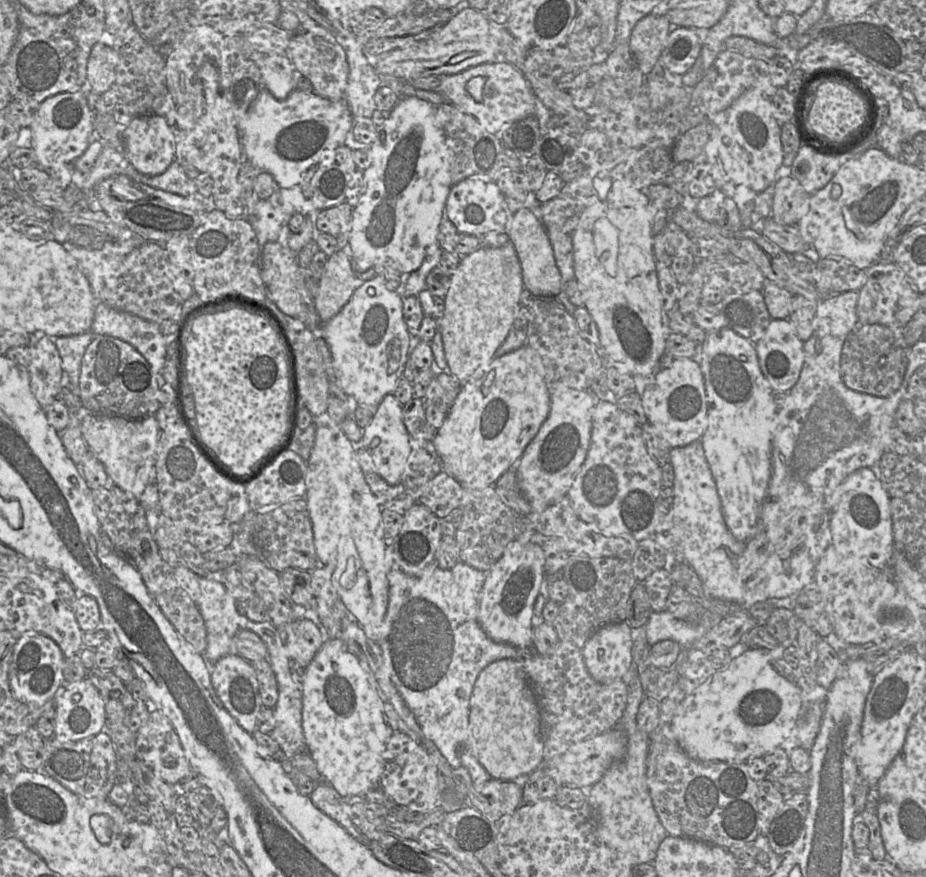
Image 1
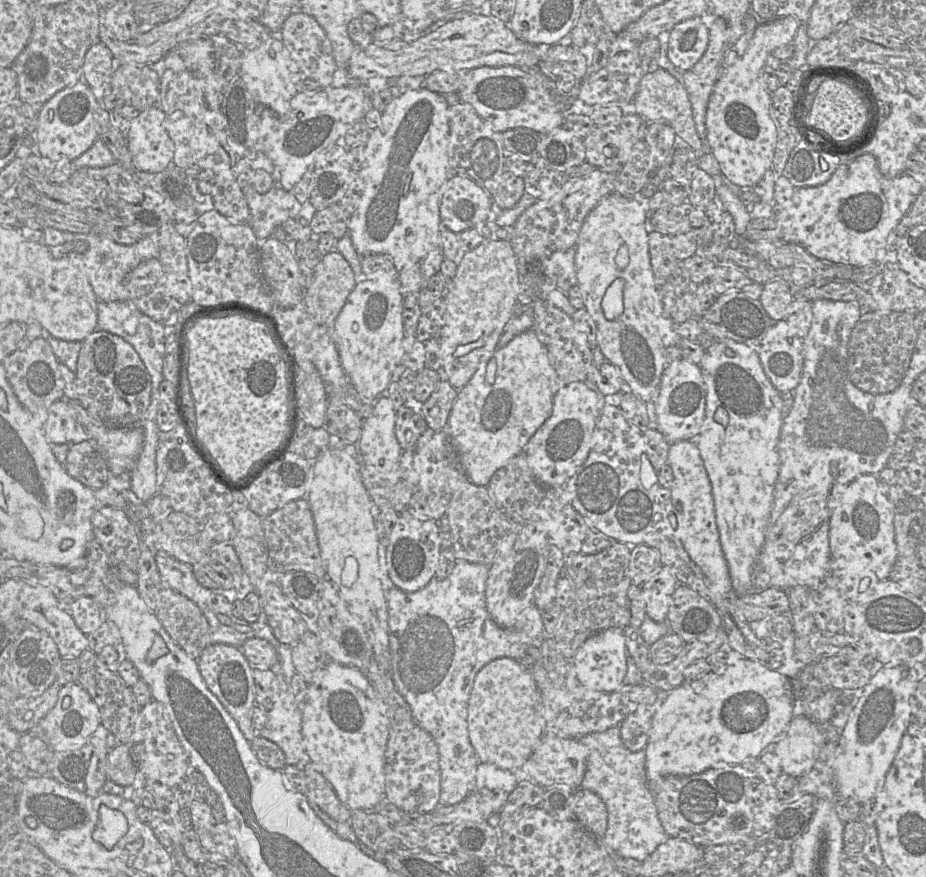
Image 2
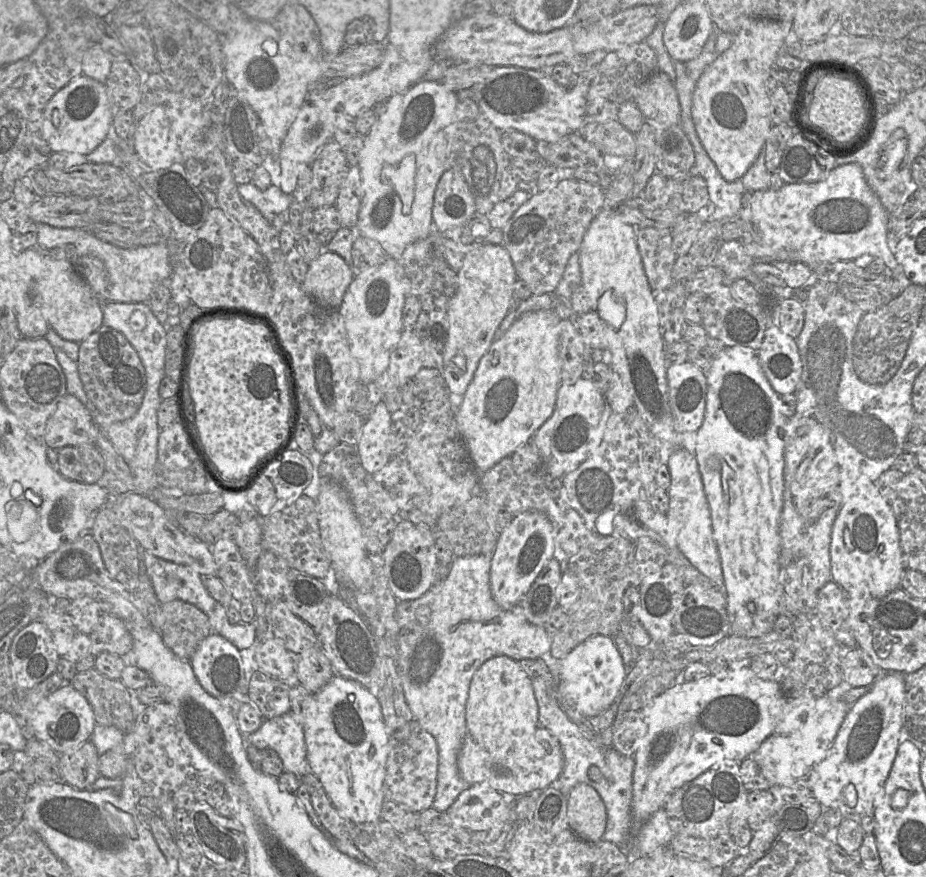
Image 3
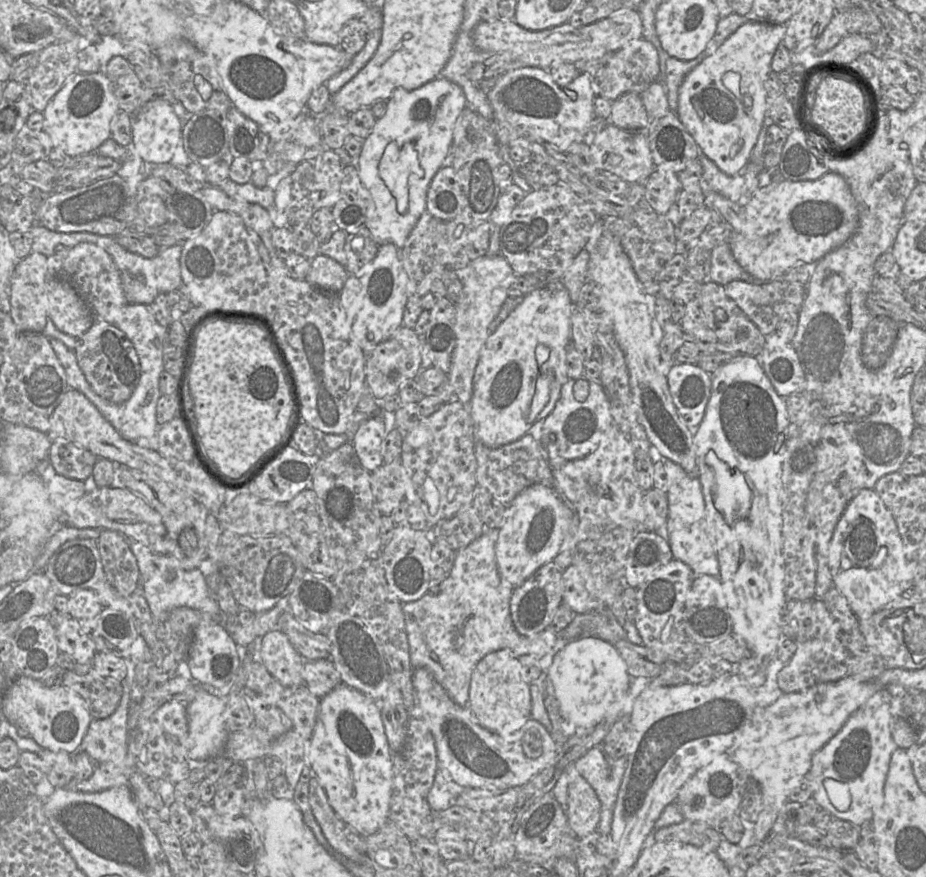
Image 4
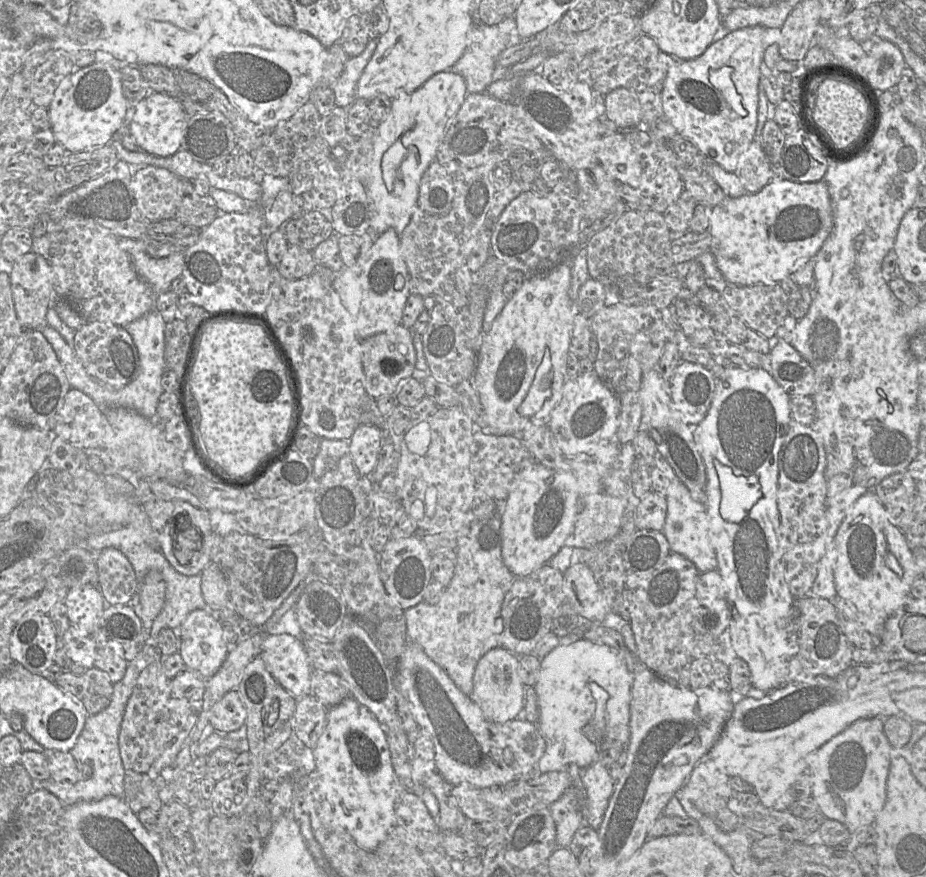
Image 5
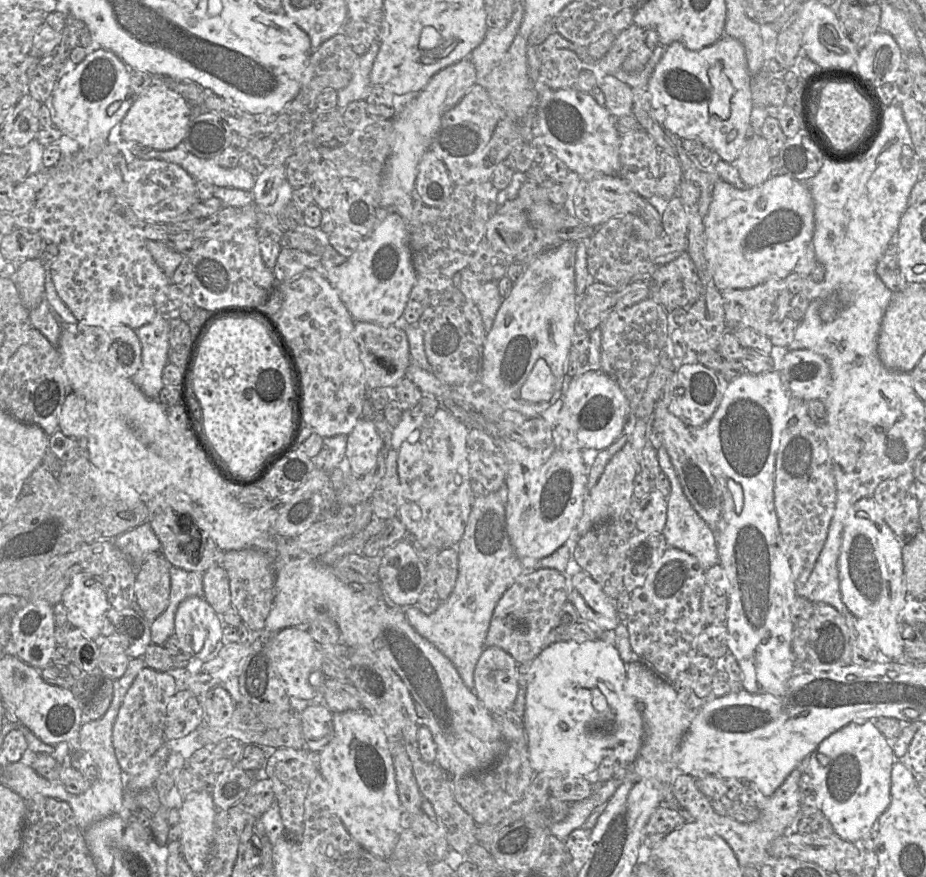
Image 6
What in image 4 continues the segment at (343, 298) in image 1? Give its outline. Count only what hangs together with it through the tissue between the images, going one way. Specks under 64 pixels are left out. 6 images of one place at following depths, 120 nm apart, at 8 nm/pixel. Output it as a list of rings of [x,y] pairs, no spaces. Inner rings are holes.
[[[318,254],[311,260],[305,280],[326,292],[339,293],[348,276],[346,267],[328,256]]]

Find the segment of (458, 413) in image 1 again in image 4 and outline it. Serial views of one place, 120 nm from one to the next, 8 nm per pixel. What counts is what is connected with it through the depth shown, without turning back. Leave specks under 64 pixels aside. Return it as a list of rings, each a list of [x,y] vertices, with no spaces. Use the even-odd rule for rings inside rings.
[[[561,280],[536,288],[491,333],[480,353],[473,377],[473,393],[468,410],[476,440],[490,448],[512,443],[524,435],[535,422],[545,420],[554,410],[561,388],[568,381],[566,346],[571,341],[571,315],[574,303]]]

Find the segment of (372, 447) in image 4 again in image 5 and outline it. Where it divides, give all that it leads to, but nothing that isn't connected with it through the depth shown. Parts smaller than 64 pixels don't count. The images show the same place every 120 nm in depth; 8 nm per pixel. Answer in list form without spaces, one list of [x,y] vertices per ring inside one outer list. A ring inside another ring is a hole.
[[[359,424],[349,440],[349,454],[360,474],[370,476],[374,471],[383,440],[373,426]]]

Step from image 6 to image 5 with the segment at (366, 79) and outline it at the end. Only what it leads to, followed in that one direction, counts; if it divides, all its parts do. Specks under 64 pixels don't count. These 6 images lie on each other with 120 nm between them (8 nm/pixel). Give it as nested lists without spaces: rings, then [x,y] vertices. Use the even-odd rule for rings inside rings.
[[[370,39],[362,53],[348,58],[343,72],[332,86],[336,106],[348,108],[357,99],[358,80],[374,54],[376,47],[377,40]]]

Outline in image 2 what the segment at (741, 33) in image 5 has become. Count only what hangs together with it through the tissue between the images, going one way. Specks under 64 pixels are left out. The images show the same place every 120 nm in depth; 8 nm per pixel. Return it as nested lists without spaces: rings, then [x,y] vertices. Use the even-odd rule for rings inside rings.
[[[793,16],[760,22],[754,29],[743,55],[734,64],[722,69],[710,95],[705,121],[708,143],[722,175],[736,186],[753,188],[765,172],[772,168],[778,126],[773,115],[771,93],[762,83],[762,69],[776,48],[793,42],[799,26],[800,22]]]

